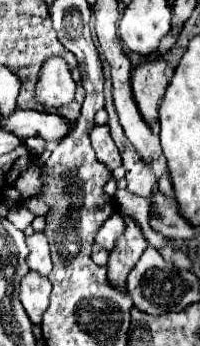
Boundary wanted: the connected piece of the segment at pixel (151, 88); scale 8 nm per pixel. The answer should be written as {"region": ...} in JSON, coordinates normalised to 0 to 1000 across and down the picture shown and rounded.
{"region":[[[755,171],[715,188],[695,188],[655,211],[655,257],[665,257],[665,286],[695,309],[695,327],[735,361],[765,361],[785,350],[785,315],[795,292],[825,269],[835,251],[835,223],[825,223],[835,182],[805,171]]]}

